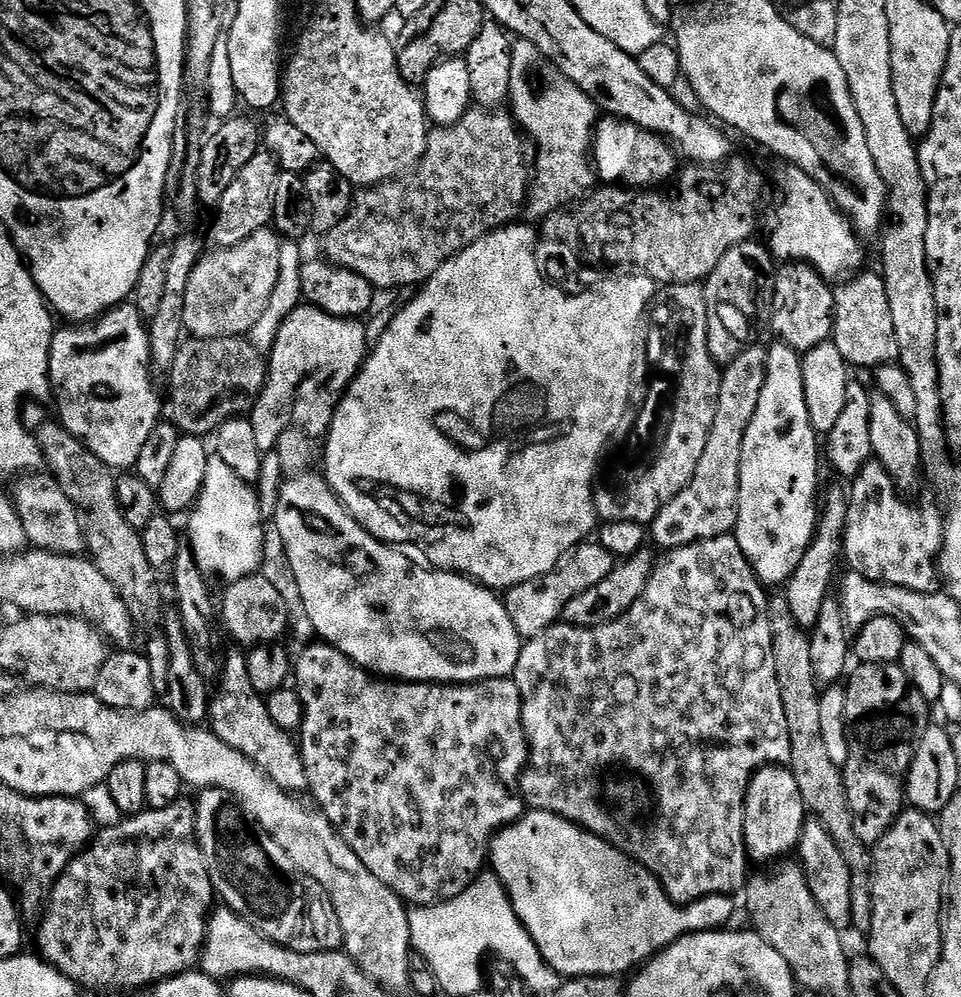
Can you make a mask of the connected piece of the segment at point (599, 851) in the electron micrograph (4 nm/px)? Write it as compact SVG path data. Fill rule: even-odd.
M535 810L525 811L519 820L509 824L507 828L500 829L492 837L490 845L490 868L496 877L504 884L508 892L508 899L512 901L512 909L516 911L516 916L524 924L525 930L530 934L530 938L538 946L542 958L561 977L575 978L578 976L618 976L623 977L624 972L631 973L637 966L643 965L652 959L657 952L663 952L668 945L676 940L687 936L689 932L715 932L729 927L732 915L736 912L736 904L731 895L726 896L707 896L701 900L695 900L693 904L686 904L683 907L677 906L675 902L668 897L666 890L656 881L652 873L647 872L637 860L627 856L625 852L620 851L616 845L596 836L592 832L587 832L579 824L564 820L558 814L553 812L537 812Z

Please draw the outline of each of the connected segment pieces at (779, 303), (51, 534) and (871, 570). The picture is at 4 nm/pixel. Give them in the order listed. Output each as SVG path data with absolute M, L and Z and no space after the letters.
M784 262L777 267L770 329L779 343L805 354L831 341L832 327L836 321L835 309L836 293L833 285L820 276L818 270L803 262Z
M44 470L21 475L14 484L16 513L22 522L25 541L41 552L61 552L64 556L75 556L85 551L82 531L82 513L66 498L56 480Z
M869 462L851 481L848 492L848 517L844 531L844 555L848 568L870 578L875 584L889 584L915 592L935 592L941 587L940 547L944 541L944 518L939 507L915 508L907 504L890 478L888 471L878 463Z

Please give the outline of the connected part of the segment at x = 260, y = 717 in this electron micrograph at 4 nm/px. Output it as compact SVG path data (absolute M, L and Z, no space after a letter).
M243 651L232 652L222 660L222 671L218 677L220 692L213 691L208 706L207 723L215 736L222 738L226 746L232 746L250 762L254 762L282 790L293 794L308 792L308 779L300 750L293 733L282 730L270 718L265 697L254 690L250 674L246 670L247 655Z

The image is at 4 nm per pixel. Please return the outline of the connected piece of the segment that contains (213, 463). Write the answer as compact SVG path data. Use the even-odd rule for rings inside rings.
M214 454L208 457L206 482L202 482L200 496L188 518L187 543L198 566L209 577L217 576L223 582L231 582L261 571L266 520L260 515L257 491L242 482L242 478Z

